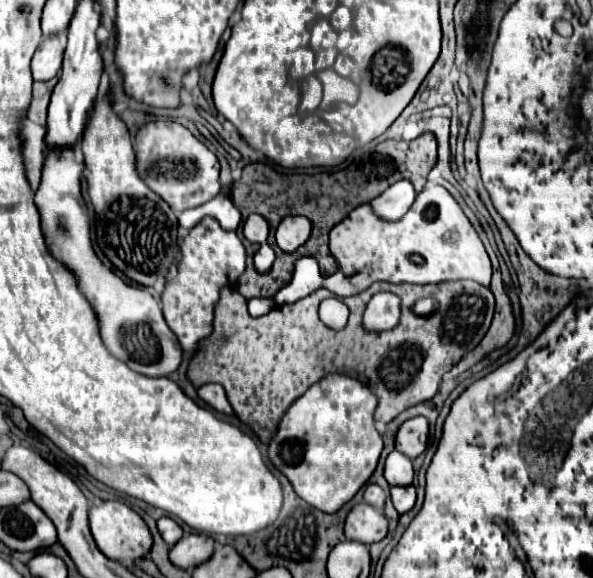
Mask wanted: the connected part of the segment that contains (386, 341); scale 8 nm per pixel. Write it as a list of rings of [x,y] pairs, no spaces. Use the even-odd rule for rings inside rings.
[[[474,280],[426,286],[374,282],[360,294],[344,298],[344,304],[350,306],[350,318],[346,328],[336,332],[318,318],[320,300],[330,296],[334,296],[330,290],[320,288],[308,298],[288,306],[276,306],[268,314],[252,318],[246,310],[246,298],[226,288],[214,310],[214,334],[202,340],[202,348],[190,362],[188,378],[196,388],[202,382],[222,384],[234,414],[246,422],[264,444],[276,434],[280,418],[290,404],[330,372],[354,376],[370,386],[380,400],[376,420],[392,422],[406,408],[434,398],[442,374],[478,346],[494,314],[492,292]],[[376,292],[392,292],[402,300],[402,318],[390,332],[366,332],[362,326],[364,308]],[[422,296],[436,300],[434,316],[424,318],[412,314],[410,306]]]

